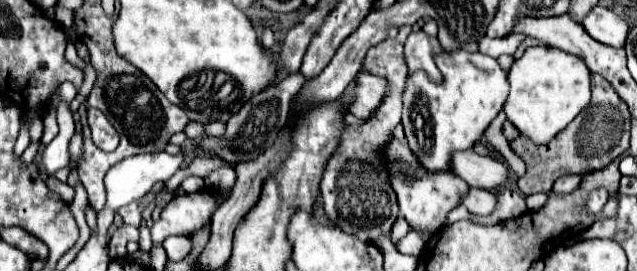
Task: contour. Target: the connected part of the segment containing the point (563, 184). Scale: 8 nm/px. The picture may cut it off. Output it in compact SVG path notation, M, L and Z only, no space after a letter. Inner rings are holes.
M561 176L557 182L555 182L555 186L553 186L553 192L573 192L577 186L579 186L579 182L583 180L583 176Z

